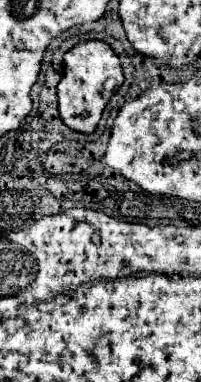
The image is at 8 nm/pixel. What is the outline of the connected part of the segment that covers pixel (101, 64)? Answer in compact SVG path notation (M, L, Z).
M104 41L78 43L64 55L64 73L58 83L58 111L70 129L80 133L92 133L96 129L102 111L112 97L112 91L104 89L104 83L110 77L114 77L118 83L124 81L120 59Z

